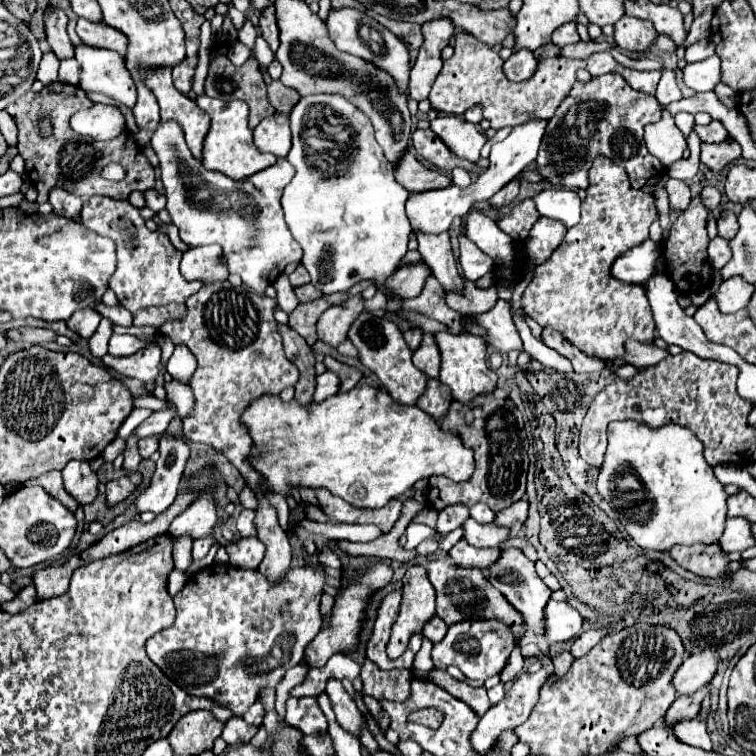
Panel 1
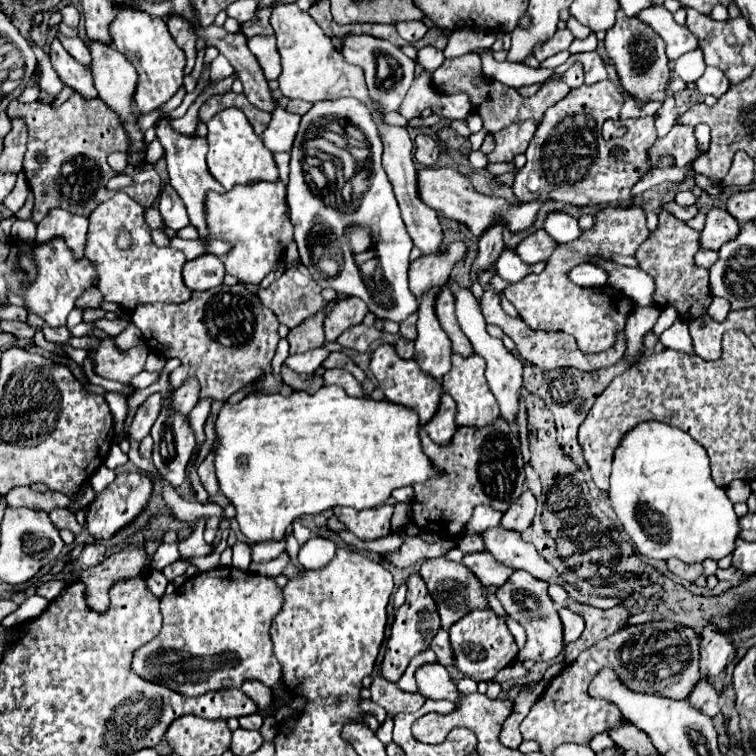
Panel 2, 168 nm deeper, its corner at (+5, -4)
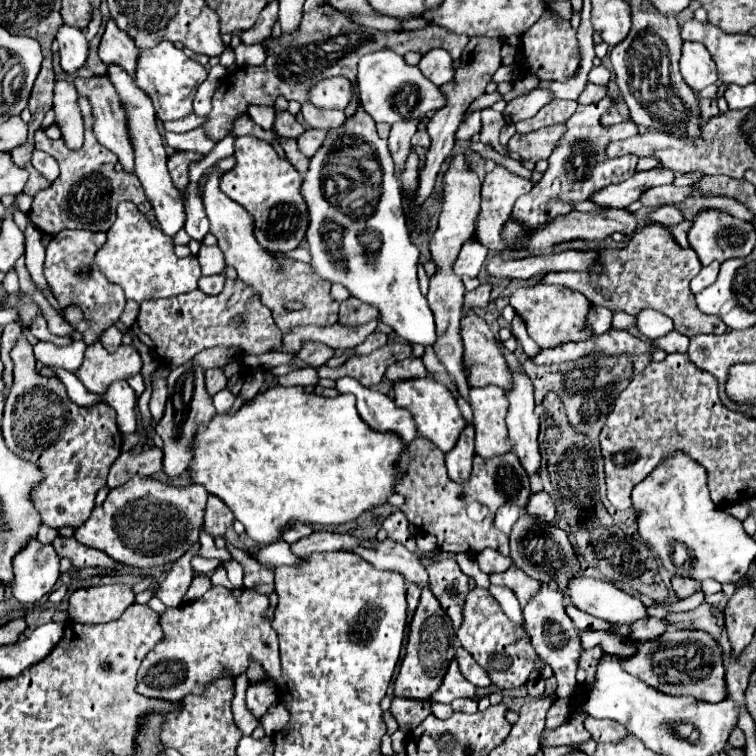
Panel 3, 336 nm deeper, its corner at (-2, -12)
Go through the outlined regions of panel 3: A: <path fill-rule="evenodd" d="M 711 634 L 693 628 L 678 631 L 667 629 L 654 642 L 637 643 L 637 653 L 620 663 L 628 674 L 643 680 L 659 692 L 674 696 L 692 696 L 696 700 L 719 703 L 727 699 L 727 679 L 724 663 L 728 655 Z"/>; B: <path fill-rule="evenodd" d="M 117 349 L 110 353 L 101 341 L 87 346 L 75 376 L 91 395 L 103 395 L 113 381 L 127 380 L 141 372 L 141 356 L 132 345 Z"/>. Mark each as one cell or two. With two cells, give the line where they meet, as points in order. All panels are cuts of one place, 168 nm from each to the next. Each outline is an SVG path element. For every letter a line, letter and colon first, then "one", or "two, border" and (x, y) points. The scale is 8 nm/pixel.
A: one
B: one

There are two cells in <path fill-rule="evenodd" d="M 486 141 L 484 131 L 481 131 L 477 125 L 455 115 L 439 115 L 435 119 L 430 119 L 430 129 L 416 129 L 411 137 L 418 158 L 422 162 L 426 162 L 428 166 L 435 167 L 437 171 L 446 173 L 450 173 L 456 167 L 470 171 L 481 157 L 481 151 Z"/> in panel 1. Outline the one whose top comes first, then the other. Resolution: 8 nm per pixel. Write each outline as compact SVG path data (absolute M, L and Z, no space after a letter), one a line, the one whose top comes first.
M439 115L435 119L430 119L430 129L458 158L477 164L487 141L484 131L477 125L471 124L461 116Z
M432 129L414 130L411 142L418 158L437 171L450 173L456 167L470 171L475 166L473 162L453 154Z

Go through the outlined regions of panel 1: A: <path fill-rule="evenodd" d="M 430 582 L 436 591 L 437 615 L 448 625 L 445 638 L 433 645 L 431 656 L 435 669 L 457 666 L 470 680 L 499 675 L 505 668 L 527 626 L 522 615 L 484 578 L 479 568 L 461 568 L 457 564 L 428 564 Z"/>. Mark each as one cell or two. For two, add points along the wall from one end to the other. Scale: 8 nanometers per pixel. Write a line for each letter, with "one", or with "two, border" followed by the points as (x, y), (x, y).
A: two, border (448, 627), (452, 623), (463, 619), (494, 618), (500, 620), (509, 628), (517, 642)

